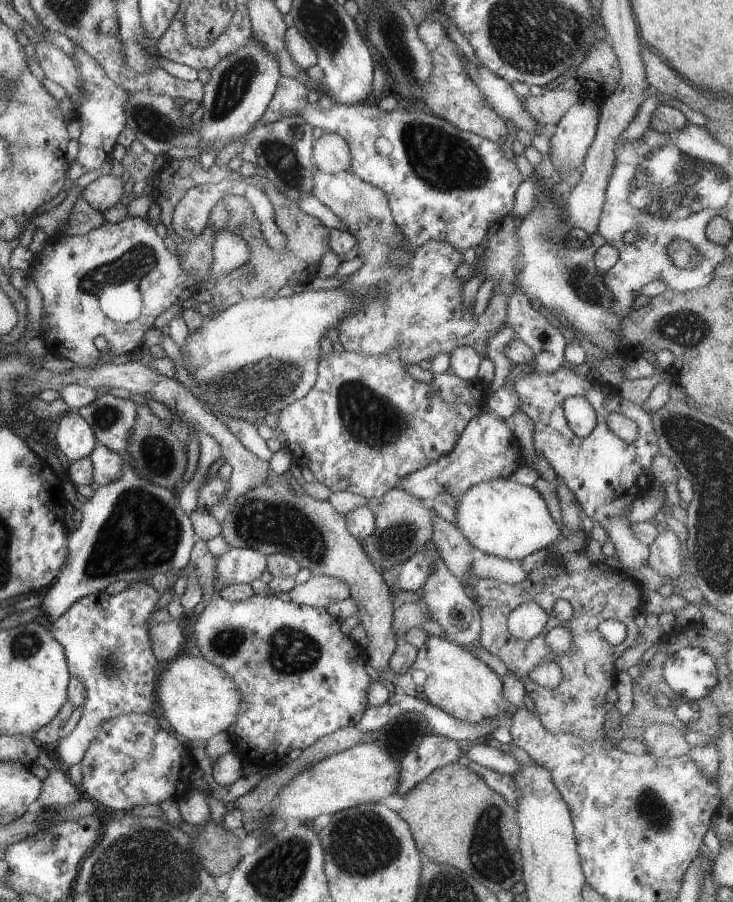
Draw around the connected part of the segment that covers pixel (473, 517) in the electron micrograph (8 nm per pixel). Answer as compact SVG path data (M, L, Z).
M497 478L474 485L458 499L456 528L475 546L477 552L511 561L547 548L561 535L561 525L549 511L542 495L532 486Z

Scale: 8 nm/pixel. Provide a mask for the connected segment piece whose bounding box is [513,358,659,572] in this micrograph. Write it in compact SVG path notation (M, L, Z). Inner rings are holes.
M570 361L564 362L548 374L530 373L515 380L513 389L521 400L521 410L534 422L533 445L542 454L552 470L562 478L574 493L577 503L592 522L598 522L606 530L616 551L616 558L626 572L647 564L649 545L637 539L627 513L637 497L636 492L648 492L654 487L651 472L654 456L658 454L658 438L651 415L633 402L622 398L619 390L604 384L592 384L586 377L578 376ZM570 397L585 398L593 407L597 423L590 436L579 437L572 432L566 420L563 402ZM610 413L618 413L636 422L638 434L634 442L618 438L607 423Z

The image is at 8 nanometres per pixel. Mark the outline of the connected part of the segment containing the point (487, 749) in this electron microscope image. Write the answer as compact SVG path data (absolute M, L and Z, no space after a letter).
M490 740L475 742L470 751L463 755L468 756L472 763L478 763L490 770L511 777L514 777L521 767L514 754L505 753Z

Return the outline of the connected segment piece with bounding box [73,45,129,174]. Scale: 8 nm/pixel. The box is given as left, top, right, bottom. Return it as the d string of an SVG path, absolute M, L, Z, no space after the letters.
M75 45L75 65L81 76L83 98L73 107L77 109L78 121L81 124L79 142L79 153L76 162L86 172L98 170L102 164L111 160L112 150L117 144L118 135L126 128L125 104L128 93L118 88L106 71L88 54L82 47Z

